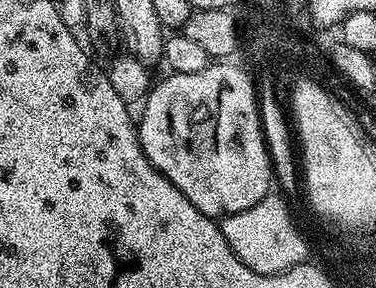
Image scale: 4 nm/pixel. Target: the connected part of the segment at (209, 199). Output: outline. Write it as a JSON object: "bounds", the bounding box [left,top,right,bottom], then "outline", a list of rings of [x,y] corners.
{"bounds":[136,62,272,218],"outline":[[[214,62],[196,74],[176,72],[159,84],[157,81],[146,93],[141,105],[142,117],[139,115],[136,120],[138,141],[148,162],[152,162],[196,210],[211,218],[245,214],[248,206],[256,206],[256,202],[272,192],[272,161],[259,116],[256,84],[244,69],[230,63],[234,62]]]}

